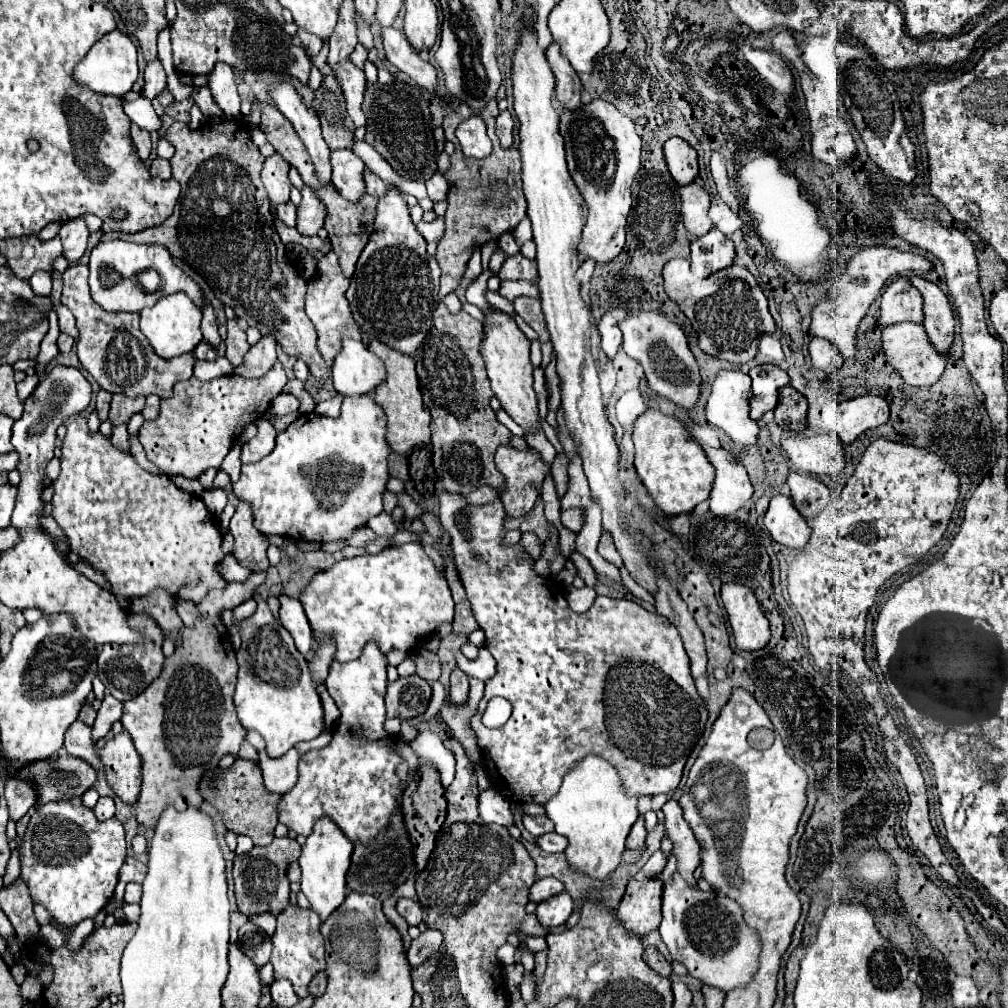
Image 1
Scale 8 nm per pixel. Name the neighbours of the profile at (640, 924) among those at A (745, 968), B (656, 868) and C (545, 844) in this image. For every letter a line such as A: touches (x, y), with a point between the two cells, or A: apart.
A: touches (660, 906)
B: touches (649, 877)
C: apart

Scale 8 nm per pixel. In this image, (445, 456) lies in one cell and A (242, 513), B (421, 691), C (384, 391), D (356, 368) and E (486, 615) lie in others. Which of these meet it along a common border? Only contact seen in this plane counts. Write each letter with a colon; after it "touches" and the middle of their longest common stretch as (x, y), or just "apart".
A: apart
B: apart
C: touches (422, 400)
D: apart
E: touches (450, 491)

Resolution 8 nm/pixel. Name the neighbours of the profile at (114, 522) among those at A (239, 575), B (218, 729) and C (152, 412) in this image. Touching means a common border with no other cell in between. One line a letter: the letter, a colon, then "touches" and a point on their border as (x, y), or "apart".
A: touches (220, 572)
B: touches (211, 591)
C: apart

